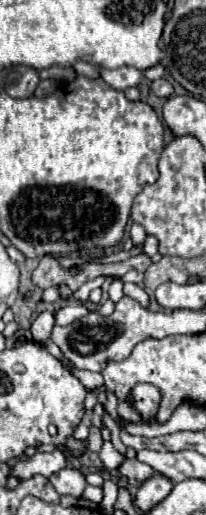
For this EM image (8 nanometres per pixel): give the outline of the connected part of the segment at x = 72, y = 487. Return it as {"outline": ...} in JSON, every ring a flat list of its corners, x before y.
{"outline":[[64,468,56,474,52,474,50,482,52,482,52,486,56,488,58,494,70,494,74,498,80,498,84,488,86,488,86,478,76,468]]}

